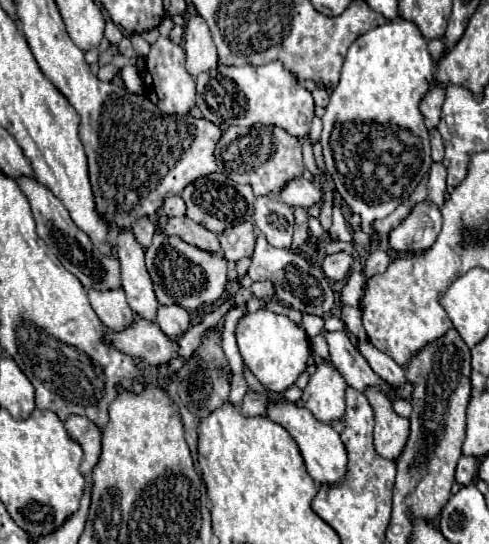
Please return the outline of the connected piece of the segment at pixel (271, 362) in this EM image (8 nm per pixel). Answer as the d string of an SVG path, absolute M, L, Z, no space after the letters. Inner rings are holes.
M271 311L247 313L237 325L237 345L249 371L265 389L275 393L283 393L297 381L297 377L305 371L307 359L311 355L305 331L285 315L277 315Z

